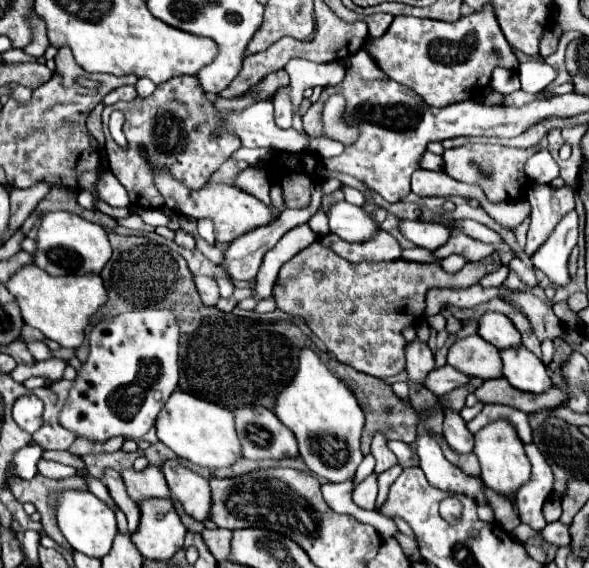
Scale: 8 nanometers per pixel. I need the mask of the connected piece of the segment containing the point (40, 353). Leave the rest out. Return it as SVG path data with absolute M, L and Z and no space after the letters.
M25 342L25 344L31 350L31 356L35 356L35 360L51 358L51 352L49 352L49 348L43 342Z

